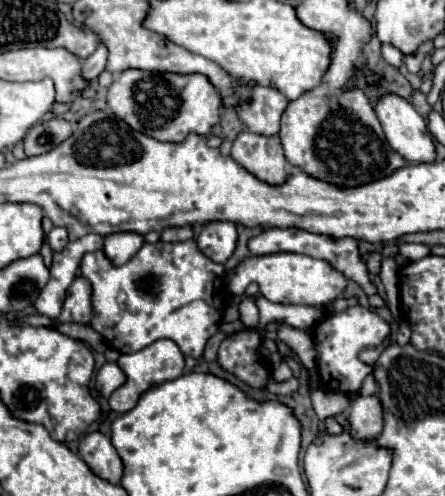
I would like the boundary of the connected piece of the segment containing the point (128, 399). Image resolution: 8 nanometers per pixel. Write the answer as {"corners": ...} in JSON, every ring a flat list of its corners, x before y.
{"corners":[[157,340,157,342,145,346,143,350,135,352,135,354,121,354,119,360,117,360,117,366,121,368,121,372,125,374,127,380,125,380,125,384,121,384,121,386,111,394,109,406,111,406,113,412,123,414,123,412,129,412,129,410,137,404,139,396,141,396,145,390,149,390,149,388,153,388,153,386,157,386,157,384,163,384,165,380,175,380,175,378,179,378,179,376,183,374,185,360,183,360,183,354,181,354,181,350,177,348,175,342,171,342,171,340]]}

